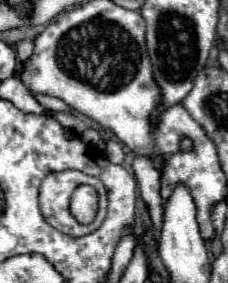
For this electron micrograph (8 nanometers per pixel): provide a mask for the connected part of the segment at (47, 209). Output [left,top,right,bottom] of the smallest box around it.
[39,169,107,237]

